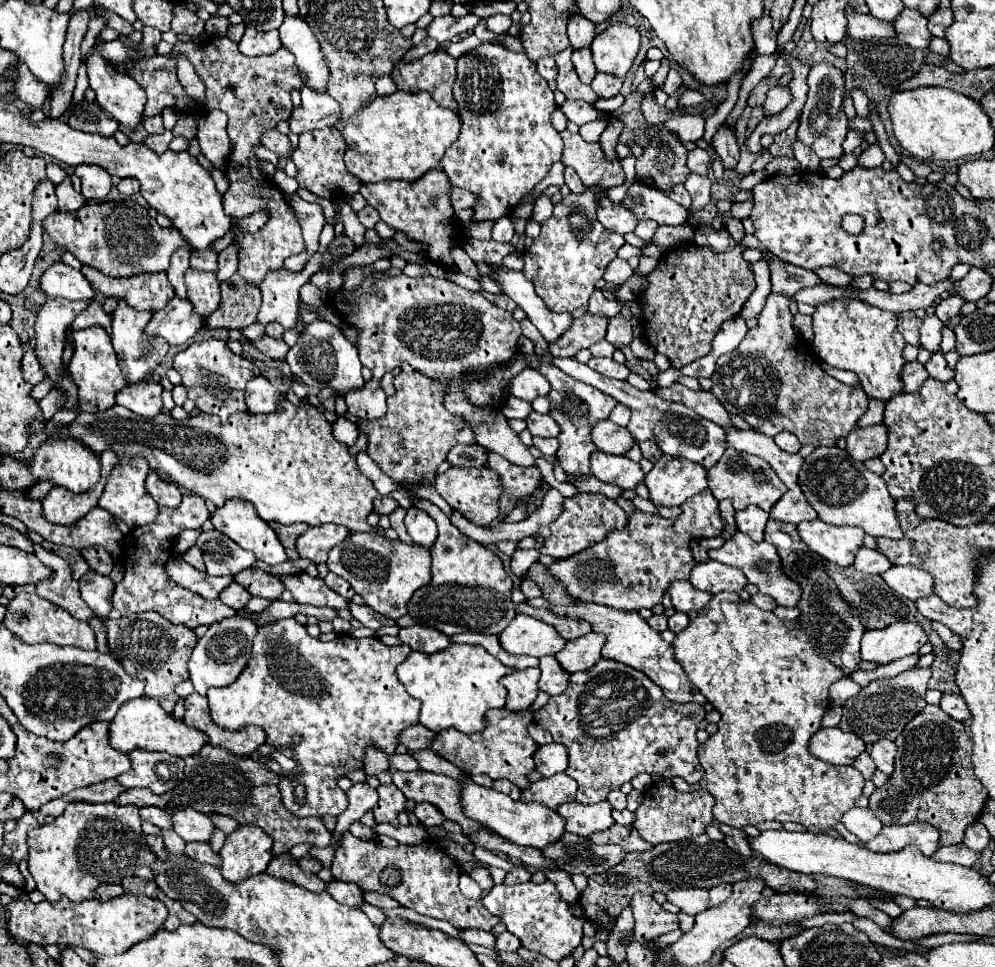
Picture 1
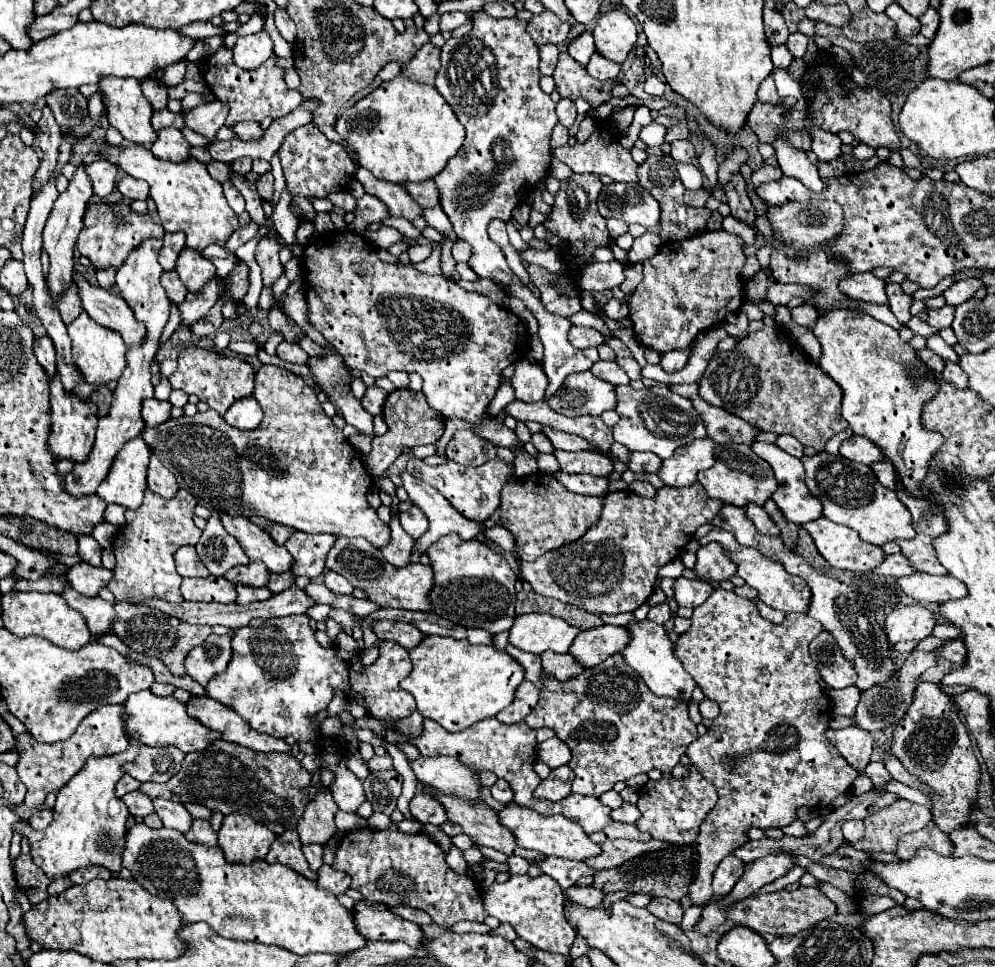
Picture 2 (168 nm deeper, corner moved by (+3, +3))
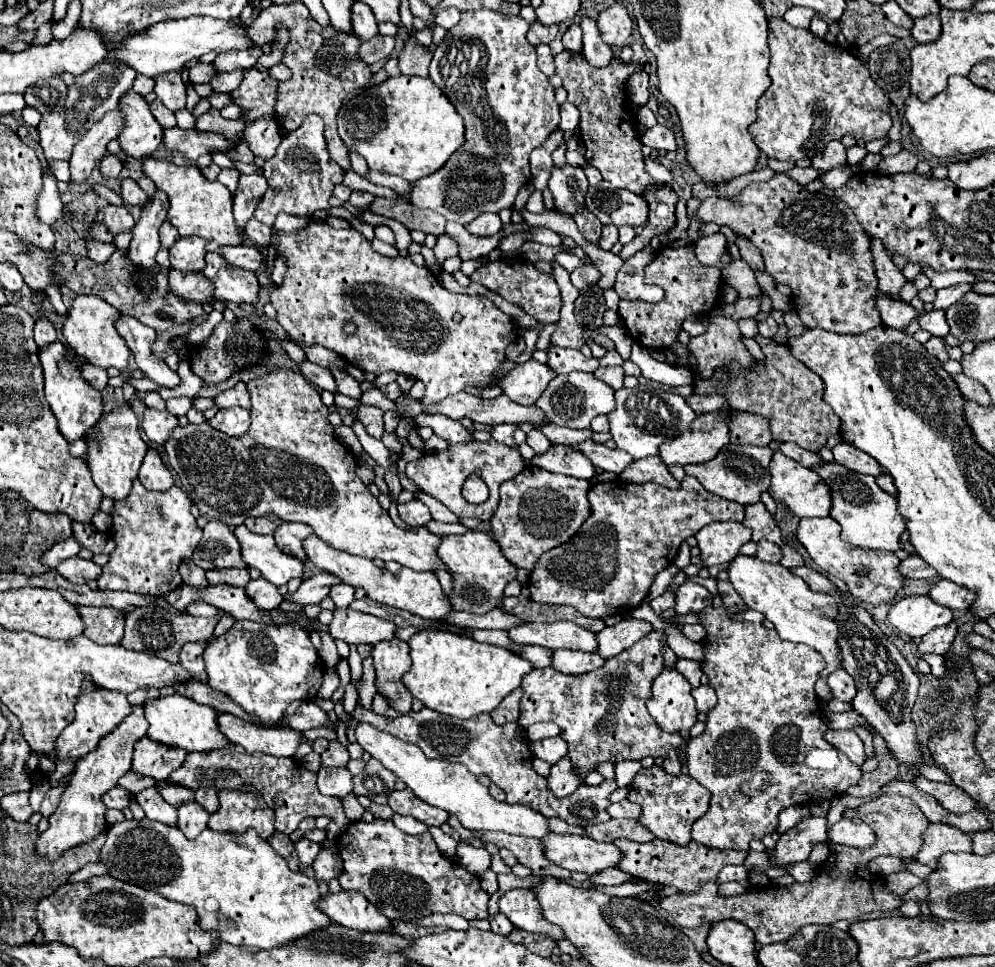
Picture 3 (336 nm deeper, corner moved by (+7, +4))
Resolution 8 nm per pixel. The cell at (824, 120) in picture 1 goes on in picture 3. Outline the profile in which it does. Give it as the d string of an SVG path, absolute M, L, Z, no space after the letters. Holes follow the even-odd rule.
M830 141L820 155L812 159L812 165L822 171L830 171L834 167L840 167L846 163L846 149L840 141Z

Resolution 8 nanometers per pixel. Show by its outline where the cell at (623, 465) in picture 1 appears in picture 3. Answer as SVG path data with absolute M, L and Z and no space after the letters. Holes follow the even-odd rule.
M552 445L546 453L536 455L530 465L536 465L550 473L572 475L578 479L592 479L596 475L592 461L588 461L588 457L584 457L580 451L574 451L566 445Z

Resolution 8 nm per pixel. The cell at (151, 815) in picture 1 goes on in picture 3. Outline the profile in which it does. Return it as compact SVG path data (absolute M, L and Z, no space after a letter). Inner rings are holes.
M116 785L114 789L110 789L110 791L102 797L102 801L104 801L104 805L106 805L108 809L120 809L120 811L124 811L124 809L130 807L132 795L130 795L126 789L122 789L122 787Z

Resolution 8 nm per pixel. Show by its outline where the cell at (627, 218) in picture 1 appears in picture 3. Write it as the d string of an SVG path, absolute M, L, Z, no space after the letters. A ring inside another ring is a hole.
M606 225L602 229L602 237L600 237L600 249L610 251L612 245L618 241L618 227L616 225Z

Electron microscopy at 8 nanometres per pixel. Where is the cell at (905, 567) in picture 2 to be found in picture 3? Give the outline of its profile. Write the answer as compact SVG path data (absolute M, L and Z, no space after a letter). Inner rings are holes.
M910 555L908 559L900 561L898 569L900 569L900 575L906 579L934 579L934 577L938 577L936 569L928 567L926 561L922 561L918 555L914 555L914 557Z

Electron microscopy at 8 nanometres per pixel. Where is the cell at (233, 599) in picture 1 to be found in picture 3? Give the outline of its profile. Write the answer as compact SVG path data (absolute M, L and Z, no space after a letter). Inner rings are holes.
M262 577L256 581L250 581L246 585L246 593L248 593L248 597L252 597L252 601L258 605L258 609L264 609L264 611L278 609L282 603L282 595L278 593L276 585L272 585L270 581L264 581Z

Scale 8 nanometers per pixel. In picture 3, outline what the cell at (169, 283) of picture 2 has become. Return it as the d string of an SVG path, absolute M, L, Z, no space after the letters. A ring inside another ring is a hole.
M170 269L168 273L170 293L180 297L182 301L208 303L212 301L212 283L202 273L182 273L178 269Z

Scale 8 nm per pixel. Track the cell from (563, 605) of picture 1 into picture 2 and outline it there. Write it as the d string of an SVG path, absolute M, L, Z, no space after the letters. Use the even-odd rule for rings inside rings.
M642 620L642 622L634 622L628 626L628 630L632 630L632 642L620 652L626 660L628 666L632 666L642 680L646 682L646 686L656 694L656 696L670 696L674 700L680 702L688 702L692 698L692 690L696 688L694 678L682 668L680 660L676 658L674 650L672 650L672 642L668 638L668 634L664 632L664 628L652 620Z

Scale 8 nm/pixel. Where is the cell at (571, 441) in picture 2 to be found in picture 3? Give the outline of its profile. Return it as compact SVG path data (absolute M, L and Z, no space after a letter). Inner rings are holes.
M590 439L572 445L572 449L582 451L594 463L594 467L616 473L616 475L620 475L632 463L632 457L628 457L628 453L624 453L620 449L608 449L606 445L600 445Z

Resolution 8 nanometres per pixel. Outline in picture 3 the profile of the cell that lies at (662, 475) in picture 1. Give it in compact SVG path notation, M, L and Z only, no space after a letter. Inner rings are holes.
M702 413L692 423L692 429L678 435L670 443L660 447L660 457L664 465L692 465L704 463L716 457L716 453L728 445L728 425L718 413Z

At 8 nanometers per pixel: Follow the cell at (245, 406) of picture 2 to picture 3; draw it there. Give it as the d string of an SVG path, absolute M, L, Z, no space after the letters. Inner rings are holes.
M232 407L232 409L220 409L212 419L210 425L226 435L238 437L244 435L250 427L250 411L248 409L240 409L240 407Z

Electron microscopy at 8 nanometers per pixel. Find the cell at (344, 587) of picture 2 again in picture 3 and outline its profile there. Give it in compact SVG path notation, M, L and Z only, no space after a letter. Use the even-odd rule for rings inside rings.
M344 583L334 585L330 589L330 597L332 597L332 601L336 603L338 609L344 609L344 607L348 607L354 601L354 587L344 585Z

